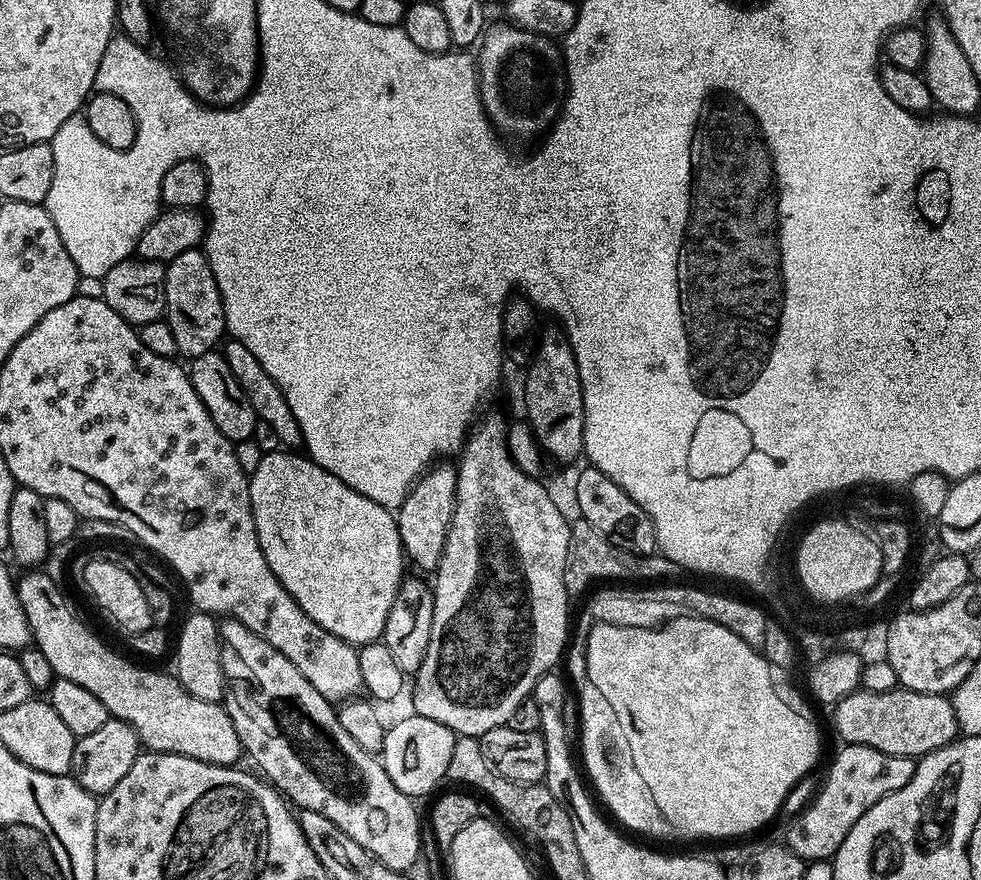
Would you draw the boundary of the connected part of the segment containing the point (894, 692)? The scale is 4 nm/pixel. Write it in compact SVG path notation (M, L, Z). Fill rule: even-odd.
M899 686L885 692L865 692L863 690L852 692L834 705L834 712L836 712L836 732L841 736L844 744L870 746L874 750L882 750L882 754L919 758L951 744L961 735L956 711L947 695L922 694Z

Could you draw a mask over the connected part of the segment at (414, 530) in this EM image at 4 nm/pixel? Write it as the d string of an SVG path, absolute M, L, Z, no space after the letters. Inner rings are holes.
M436 462L412 485L395 513L400 541L405 557L420 572L435 573L440 565L442 550L446 546L446 534L454 518L456 501L456 464Z

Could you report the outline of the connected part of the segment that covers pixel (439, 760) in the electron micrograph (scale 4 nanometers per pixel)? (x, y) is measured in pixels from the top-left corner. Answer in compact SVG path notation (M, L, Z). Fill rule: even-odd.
M409 714L405 720L389 727L384 733L384 751L382 763L386 774L390 774L390 782L402 790L402 794L413 798L424 796L427 792L435 793L436 787L448 774L450 754L454 754L454 742L457 735L451 732L442 722L430 722L430 718L422 718Z

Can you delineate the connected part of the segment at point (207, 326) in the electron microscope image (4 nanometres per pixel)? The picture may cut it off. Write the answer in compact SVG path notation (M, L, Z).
M199 247L182 250L178 258L167 261L164 293L166 319L170 331L174 333L176 351L181 357L195 358L211 352L225 339L222 294L218 290L218 282L214 282L214 270L210 270L208 257Z

